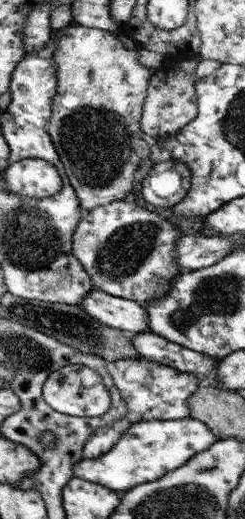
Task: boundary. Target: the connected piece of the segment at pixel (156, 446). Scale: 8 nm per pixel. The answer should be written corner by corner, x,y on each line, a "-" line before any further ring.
192,417
180,420
157,420
136,422
128,430
122,433
121,440
98,458
84,457
76,466
76,477
90,479
92,482
100,483
102,486
110,487
119,493
123,493
135,486
146,482
154,482
165,474
181,468
186,461
189,461
195,454
209,448
217,441
217,436
209,429
209,425

